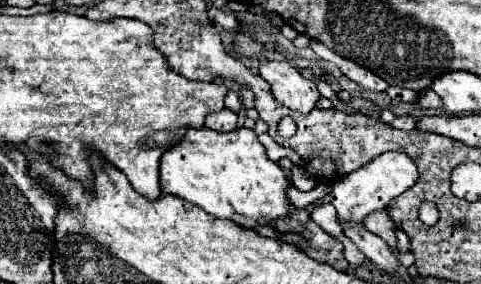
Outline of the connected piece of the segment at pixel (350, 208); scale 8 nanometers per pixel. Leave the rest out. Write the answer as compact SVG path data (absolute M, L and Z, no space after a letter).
M385 153L379 155L377 159L371 159L367 165L359 167L357 171L343 175L337 179L331 187L331 203L337 209L337 219L339 223L353 223L353 225L363 225L365 219L375 213L383 211L389 201L393 201L397 195L401 195L405 189L409 189L417 181L417 167L411 157L405 153Z

